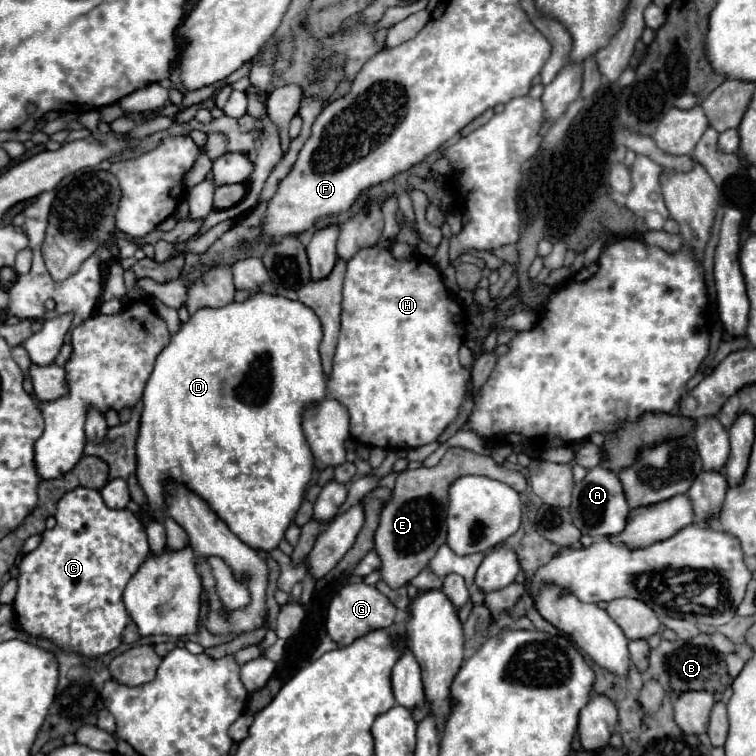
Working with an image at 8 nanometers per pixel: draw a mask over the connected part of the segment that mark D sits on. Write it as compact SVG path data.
M257 292L257 294L249 296L245 302L231 302L229 306L221 306L221 308L201 308L195 314L191 314L191 318L187 322L181 322L179 332L169 338L169 344L157 356L153 372L151 372L151 376L145 384L145 392L143 392L141 430L137 436L137 480L147 494L147 500L151 506L151 510L149 510L151 518L157 518L163 512L163 506L165 506L163 482L165 482L165 478L173 478L177 482L183 482L189 490L193 490L201 498L207 498L209 506L215 512L219 512L219 516L225 520L225 524L245 544L249 544L251 548L267 550L267 552L277 548L277 544L285 536L287 526L291 524L291 520L295 518L295 514L303 502L305 488L307 488L307 484L311 480L311 472L313 472L313 454L303 436L301 420L303 420L305 406L325 398L325 390L327 390L325 374L323 374L321 358L319 358L319 342L321 342L321 322L317 318L317 314L313 314L313 310L309 310L309 306L305 306L297 300L279 296L279 294L275 296L275 294Z

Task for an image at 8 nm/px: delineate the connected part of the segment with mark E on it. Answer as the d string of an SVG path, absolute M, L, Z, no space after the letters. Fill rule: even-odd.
M449 448L443 460L433 468L421 466L417 470L401 472L393 488L393 496L381 512L379 528L375 532L375 550L381 556L381 574L383 582L389 588L401 588L409 584L409 580L413 580L423 568L427 568L429 558L433 558L433 554L437 554L437 550L445 544L447 536L445 510L447 510L449 486L457 478L467 474L479 474L505 482L507 486L513 486L513 490L517 492L523 492L527 486L525 476L519 470L501 468L493 462L491 456L475 454L465 448Z

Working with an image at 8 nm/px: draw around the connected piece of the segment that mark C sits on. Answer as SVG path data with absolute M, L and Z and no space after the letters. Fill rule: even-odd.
M75 488L71 492L67 492L59 502L57 502L57 512L55 512L55 528L51 530L45 530L41 534L41 544L23 556L21 564L19 564L19 590L17 590L17 596L15 596L15 602L13 602L13 610L15 610L15 616L17 616L17 622L21 624L21 628L33 636L45 636L49 640L53 640L55 644L59 644L63 650L67 652L77 652L77 654L83 654L83 656L89 656L89 658L99 658L111 650L115 650L119 644L121 644L121 634L125 630L125 626L131 622L127 610L125 610L125 604L123 604L123 590L125 590L125 584L129 582L129 578L137 572L139 564L145 560L145 556L149 554L149 544L147 544L147 534L145 534L145 528L143 528L143 522L139 516L135 516L131 510L123 508L123 510L111 510L105 506L101 494L97 490L91 490L91 488Z

